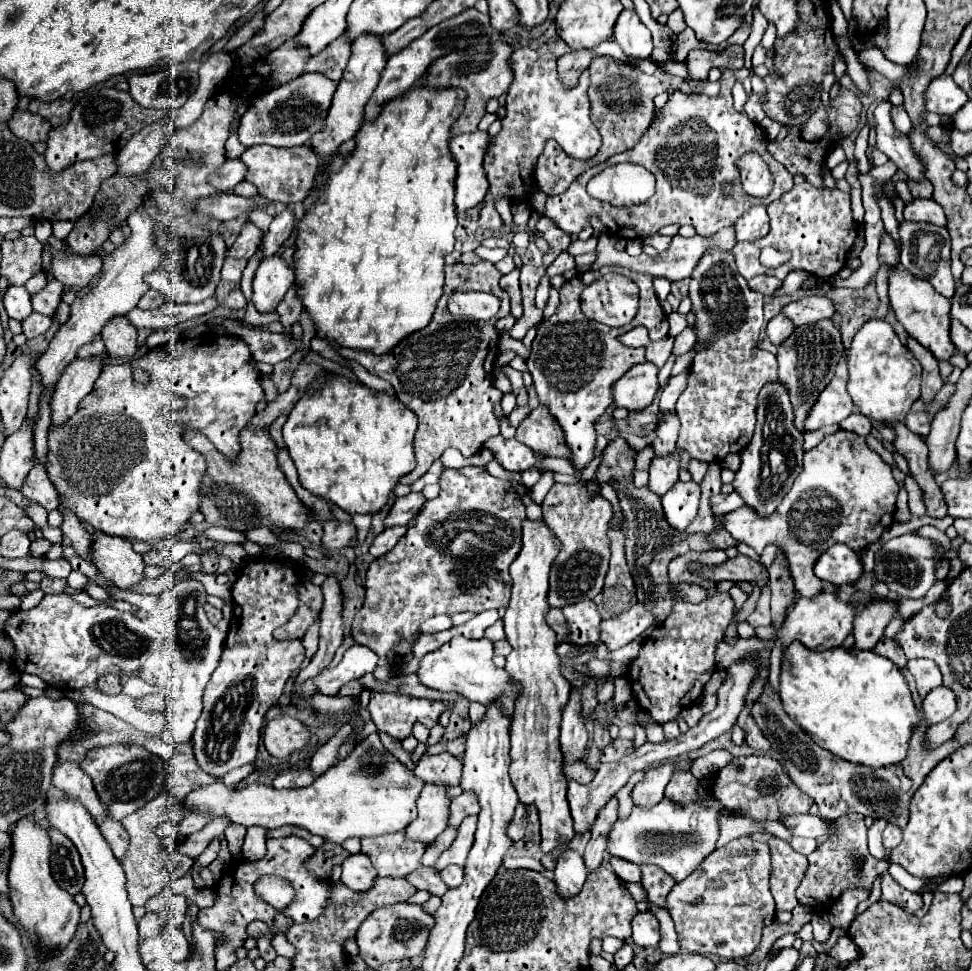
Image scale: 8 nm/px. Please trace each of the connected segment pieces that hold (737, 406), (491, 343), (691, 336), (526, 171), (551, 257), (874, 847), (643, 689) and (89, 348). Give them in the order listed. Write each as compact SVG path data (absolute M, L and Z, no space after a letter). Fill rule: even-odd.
M710 252L696 266L690 280L690 298L692 310L696 314L698 338L708 338L712 344L706 350L700 350L690 366L688 388L676 402L676 414L682 422L678 448L686 450L692 458L702 462L720 462L730 452L742 452L752 438L756 424L756 408L758 394L762 386L778 380L778 364L776 356L758 348L758 334L764 326L762 318L762 294L748 288L746 280L736 272L736 264L732 262L732 252Z
M478 260L476 264L458 262L446 266L446 286L444 296L438 302L432 322L422 332L404 338L388 356L372 356L370 352L350 350L348 360L362 364L370 374L388 380L398 400L418 416L418 430L414 438L416 468L404 476L402 484L412 484L412 476L422 476L434 460L442 456L446 448L458 448L464 456L476 454L488 436L500 432L498 420L494 416L494 402L502 398L502 392L492 386L494 382L494 360L498 352L498 332L494 322L510 314L508 294L498 286L500 272L494 264ZM456 290L484 290L500 298L500 310L494 320L472 320L462 316L452 316L448 312L448 296Z
M688 326L682 334L676 336L676 342L674 342L674 350L672 350L672 354L674 354L674 356L682 356L688 348L692 348L694 342L696 342L696 328L694 328L694 326Z
M518 48L508 58L514 72L514 80L506 98L506 118L502 120L502 130L494 138L488 156L484 158L484 170L488 174L490 192L486 194L486 206L480 212L480 226L488 230L502 228L502 220L494 210L496 196L508 196L512 200L526 200L534 190L534 164L542 154L548 138L554 138L570 158L588 160L600 150L598 128L590 120L590 100L588 100L588 72L580 76L580 84L572 90L564 88L558 80L556 58L552 54L538 54L532 48Z
M546 217L538 220L536 229L544 232L544 238L546 238L546 242L550 244L550 252L544 254L544 268L548 268L548 266L556 260L556 256L570 246L572 240L570 240L570 234L566 234L566 232L560 230L560 228L556 228L556 225Z
M876 820L872 824L872 828L868 830L868 848L870 848L870 854L876 858L876 860L884 860L886 858L886 850L882 846L882 830L886 828L884 820Z
M688 552L684 556L674 558L668 565L670 592L674 598L672 614L664 624L656 626L651 635L644 640L638 658L630 662L626 674L638 706L646 710L658 724L676 720L682 708L694 704L700 698L704 684L716 670L714 652L716 646L722 642L726 628L732 620L734 600L730 598L730 594L718 592L714 580L704 580L694 575L689 564L697 562L708 566L720 566L724 564L724 560L724 552ZM684 581L701 585L708 592L708 598L700 604L683 604L683 600L678 596L677 585Z
M96 336L90 344L86 344L86 346L82 346L78 352L76 352L76 356L78 358L84 358L84 356L92 356L92 354L100 354L100 352L104 352L106 350L106 346L104 346L104 342L102 342L102 338L100 336Z

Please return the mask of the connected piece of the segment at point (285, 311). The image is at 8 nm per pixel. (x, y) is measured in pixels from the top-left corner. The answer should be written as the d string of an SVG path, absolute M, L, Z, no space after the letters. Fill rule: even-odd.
M290 288L286 292L286 296L280 302L276 312L280 314L280 322L284 326L284 334L290 336L292 334L292 326L300 320L300 314L302 314L302 304L300 304L300 300L296 296L296 288Z

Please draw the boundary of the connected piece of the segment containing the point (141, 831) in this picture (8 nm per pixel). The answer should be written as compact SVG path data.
M156 798L150 804L144 804L140 810L128 814L122 820L122 826L126 828L128 836L130 836L130 846L122 858L122 868L126 872L126 890L128 890L128 900L132 902L132 906L144 906L150 898L158 896L172 878L176 876L184 876L194 860L184 856L184 854L168 854L168 846L160 844L162 840L154 836L154 828L158 824L162 824L166 820L168 814L174 814L174 808L170 806L168 798Z

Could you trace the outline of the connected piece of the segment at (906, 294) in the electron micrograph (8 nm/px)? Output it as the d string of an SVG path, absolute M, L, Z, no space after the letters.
M902 268L890 272L890 306L898 322L906 332L926 346L938 360L950 360L956 354L956 346L950 340L950 300L944 300L928 282L908 276Z

